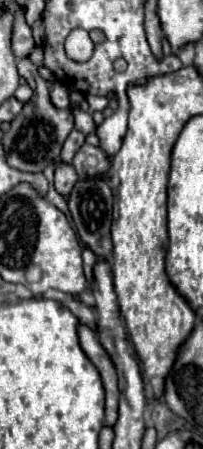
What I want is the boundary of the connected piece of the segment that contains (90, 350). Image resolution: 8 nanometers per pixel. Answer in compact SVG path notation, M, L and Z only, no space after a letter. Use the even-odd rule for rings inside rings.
M80 324L78 338L80 338L80 346L82 346L84 354L90 358L90 362L96 366L96 370L102 376L104 390L106 390L106 424L114 426L114 422L118 418L118 396L120 396L116 368L114 368L110 356L106 354L106 350L100 346L92 328L88 328L86 324Z

